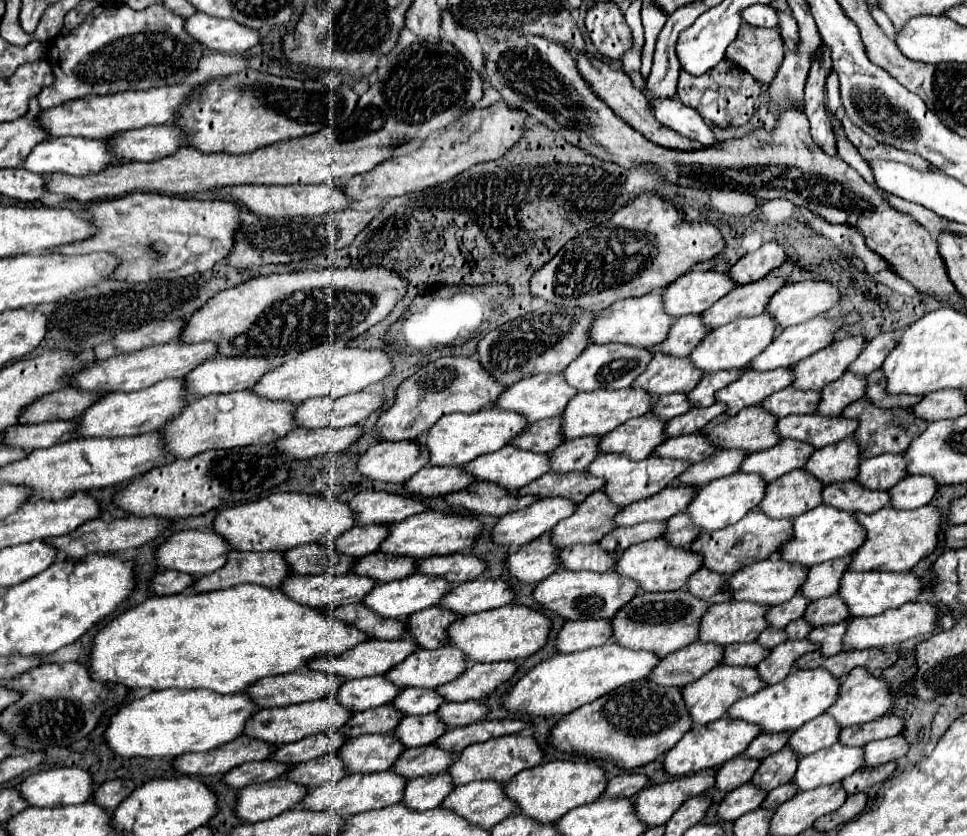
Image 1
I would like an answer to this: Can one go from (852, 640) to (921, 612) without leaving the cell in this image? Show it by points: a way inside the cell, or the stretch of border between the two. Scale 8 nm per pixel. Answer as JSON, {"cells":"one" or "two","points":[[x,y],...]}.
{"cells":"one","points":[[863,637],[905,625]]}

